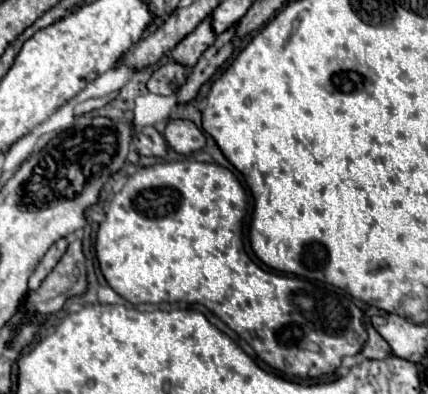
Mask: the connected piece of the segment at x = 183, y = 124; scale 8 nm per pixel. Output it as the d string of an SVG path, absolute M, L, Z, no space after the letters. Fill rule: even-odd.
M186 119L168 121L162 135L166 143L176 153L182 153L182 155L190 155L206 145L206 137L200 133L200 129L192 121L186 121Z

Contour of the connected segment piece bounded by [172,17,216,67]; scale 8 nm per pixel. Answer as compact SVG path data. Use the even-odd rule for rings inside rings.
M206 17L186 39L182 39L172 49L172 57L174 61L186 67L194 67L196 61L202 57L202 53L214 43L214 39L216 39L216 33L212 29L212 17Z

